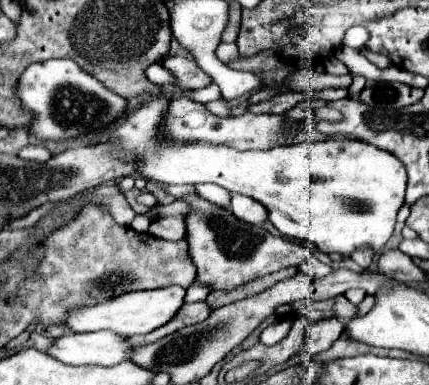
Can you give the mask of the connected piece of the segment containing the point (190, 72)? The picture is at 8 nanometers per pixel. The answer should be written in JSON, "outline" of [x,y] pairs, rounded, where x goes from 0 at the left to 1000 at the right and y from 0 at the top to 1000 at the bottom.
{"outline":[[[389,145],[380,156],[380,171],[389,171],[408,203],[417,208],[417,229],[427,234],[459,234],[492,218],[492,203],[473,192],[473,182],[455,166],[450,145]]]}

